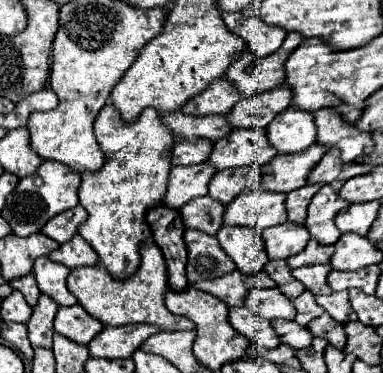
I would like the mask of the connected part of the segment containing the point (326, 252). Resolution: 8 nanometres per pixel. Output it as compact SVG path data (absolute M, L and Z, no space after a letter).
M309 240L305 250L297 256L291 256L287 260L289 268L301 268L301 266L313 266L313 264L329 264L333 254L333 246L317 244L317 240Z

